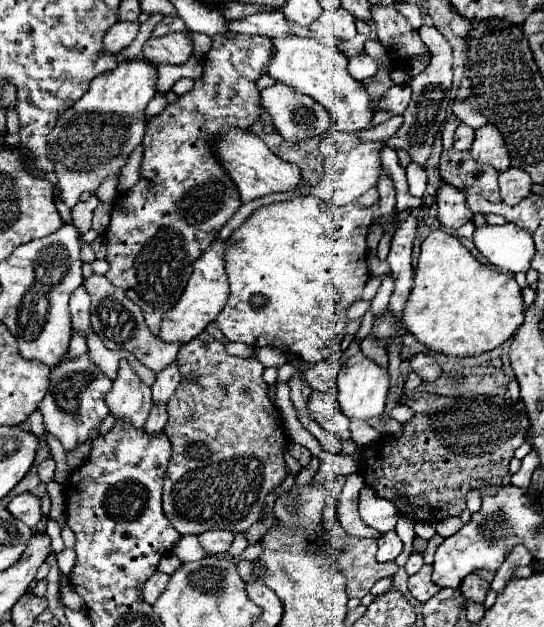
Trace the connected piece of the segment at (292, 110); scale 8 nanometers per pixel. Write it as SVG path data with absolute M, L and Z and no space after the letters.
M274 84L262 90L262 106L272 116L276 132L286 140L314 138L332 126L332 116L328 114L328 110L324 110L324 106L320 106L316 100L308 96L296 94L290 86L284 86L284 84Z

